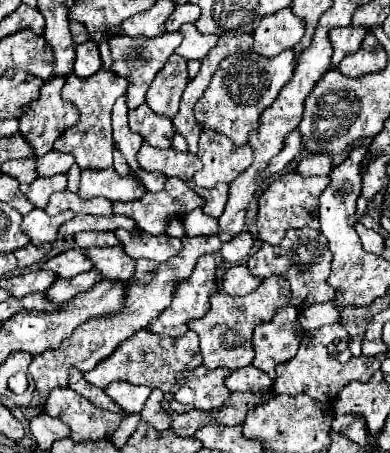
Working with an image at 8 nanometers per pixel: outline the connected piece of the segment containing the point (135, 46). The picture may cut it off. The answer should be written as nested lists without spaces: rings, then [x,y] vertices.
[[[164,33],[164,35],[158,35],[154,39],[146,39],[146,37],[138,37],[138,39],[132,39],[132,37],[124,37],[124,35],[116,35],[108,41],[110,45],[110,51],[112,51],[112,71],[124,79],[130,81],[128,85],[128,109],[136,109],[138,105],[144,103],[146,99],[146,91],[150,87],[150,83],[154,81],[156,73],[164,67],[164,63],[168,61],[168,57],[174,53],[174,49],[180,45],[182,41],[182,35],[180,33]]]

